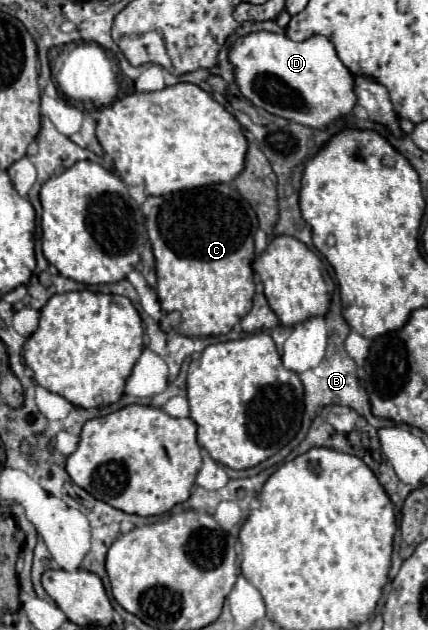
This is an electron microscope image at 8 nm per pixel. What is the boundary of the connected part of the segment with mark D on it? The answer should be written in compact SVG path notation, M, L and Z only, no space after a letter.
M255 31L245 35L239 45L231 45L229 63L241 97L255 107L307 127L323 129L357 103L353 75L337 57L333 43L323 35L291 41L287 35Z

